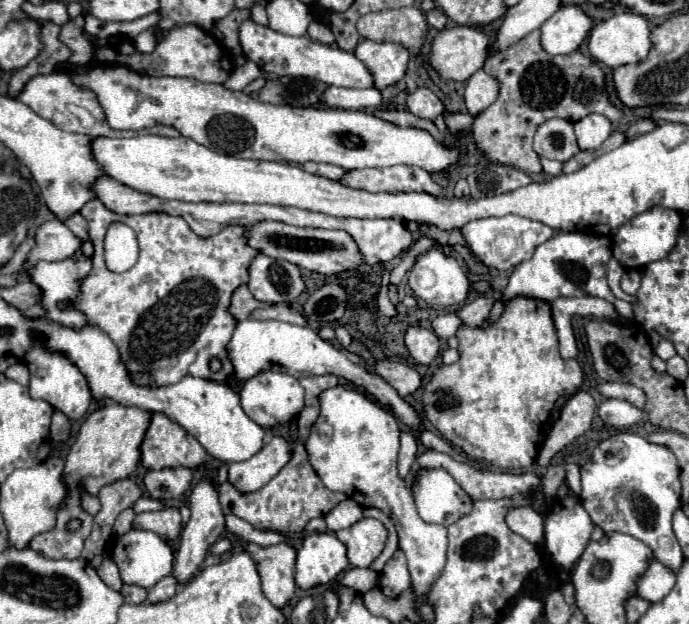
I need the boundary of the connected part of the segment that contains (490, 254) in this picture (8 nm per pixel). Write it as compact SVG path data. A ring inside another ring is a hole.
M512 214L502 216L502 218L482 218L482 220L468 222L466 226L460 228L460 232L468 248L472 250L472 254L478 256L482 264L496 270L510 270L518 266L520 262L530 260L536 246L554 236L554 230L550 226L522 218L522 216L512 216Z

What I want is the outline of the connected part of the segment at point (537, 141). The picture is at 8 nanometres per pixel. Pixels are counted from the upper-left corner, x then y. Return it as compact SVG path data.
M552 118L540 124L534 136L534 150L542 158L550 158L558 162L570 160L574 154L580 152L572 122L562 118Z

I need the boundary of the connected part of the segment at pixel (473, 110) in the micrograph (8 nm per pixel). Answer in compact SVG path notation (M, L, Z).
M484 70L470 76L466 82L466 94L464 94L468 112L472 116L478 116L480 112L484 112L490 104L496 102L498 90L500 86L496 84L496 80L492 80L492 76L488 76Z

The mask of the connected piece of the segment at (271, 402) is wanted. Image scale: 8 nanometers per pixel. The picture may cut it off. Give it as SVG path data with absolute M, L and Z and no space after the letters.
M268 370L268 372L260 372L244 382L244 386L240 390L240 402L242 402L242 410L256 424L270 430L270 428L290 422L294 416L298 416L304 410L304 388L300 386L300 382L294 376Z

